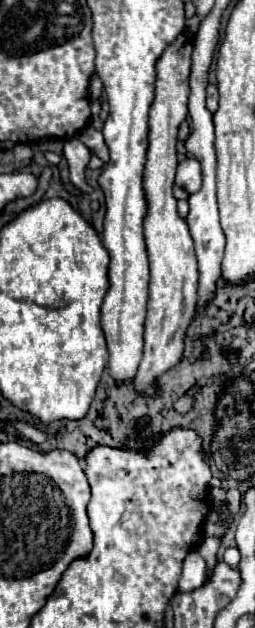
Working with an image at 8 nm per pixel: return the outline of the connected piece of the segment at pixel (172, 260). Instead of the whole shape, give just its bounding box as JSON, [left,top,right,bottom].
[136,33,198,393]

